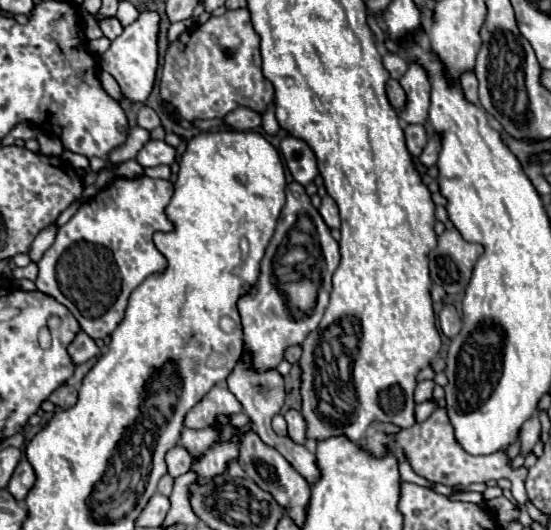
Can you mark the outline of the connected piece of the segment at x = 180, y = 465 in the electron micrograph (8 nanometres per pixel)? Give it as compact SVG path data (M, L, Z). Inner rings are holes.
M174 446L168 454L166 454L166 464L168 464L168 474L172 478L178 478L182 474L186 474L190 470L190 462L192 456L188 454L188 450L184 446Z

